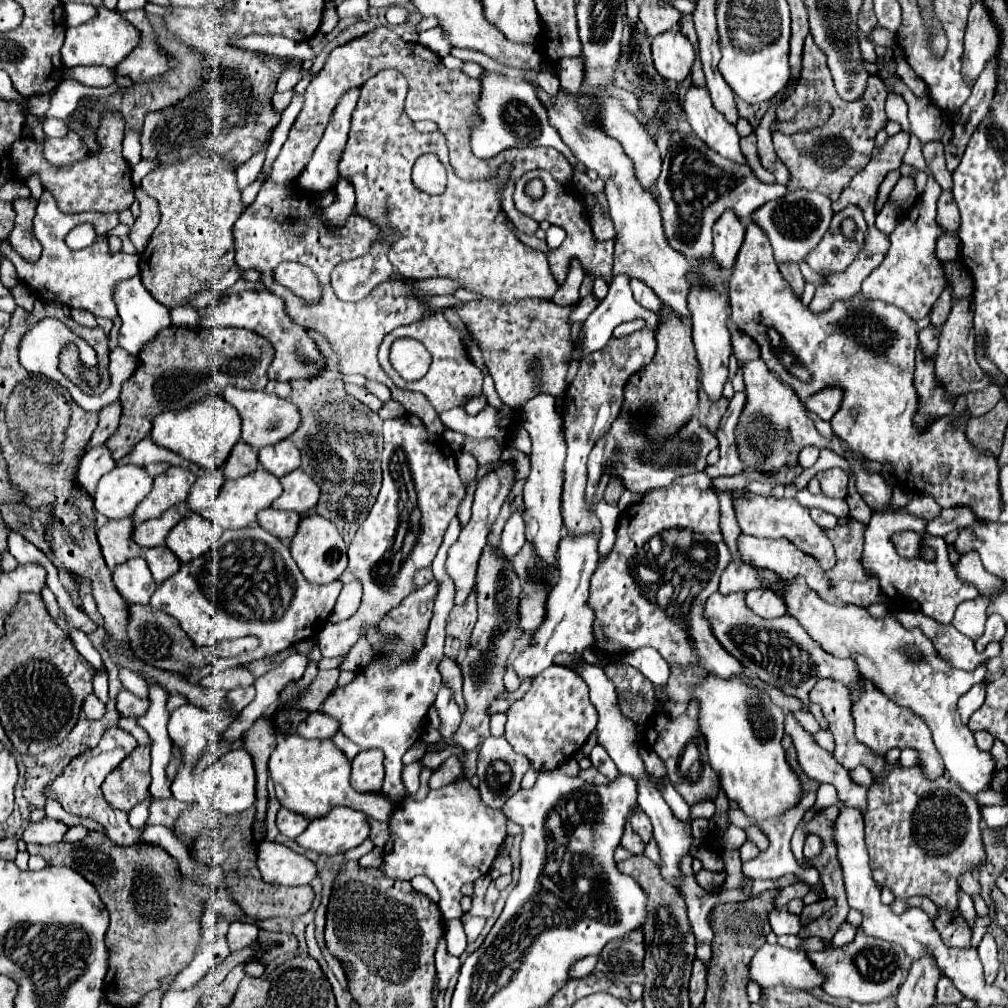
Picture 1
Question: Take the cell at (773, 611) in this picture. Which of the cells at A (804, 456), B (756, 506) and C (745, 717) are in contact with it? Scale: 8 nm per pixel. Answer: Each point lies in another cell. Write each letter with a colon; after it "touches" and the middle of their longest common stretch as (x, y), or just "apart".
A: apart
B: apart
C: apart

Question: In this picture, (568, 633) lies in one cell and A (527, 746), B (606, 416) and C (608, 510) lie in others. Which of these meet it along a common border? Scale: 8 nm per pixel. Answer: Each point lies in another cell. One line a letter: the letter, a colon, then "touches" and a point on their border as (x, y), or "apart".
A: touches (542, 671)
B: touches (583, 534)
C: touches (597, 546)

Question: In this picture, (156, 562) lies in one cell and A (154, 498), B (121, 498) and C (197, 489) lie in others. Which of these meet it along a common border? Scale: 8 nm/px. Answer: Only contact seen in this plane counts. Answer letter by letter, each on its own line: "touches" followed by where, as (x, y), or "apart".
A: apart
B: apart
C: apart

